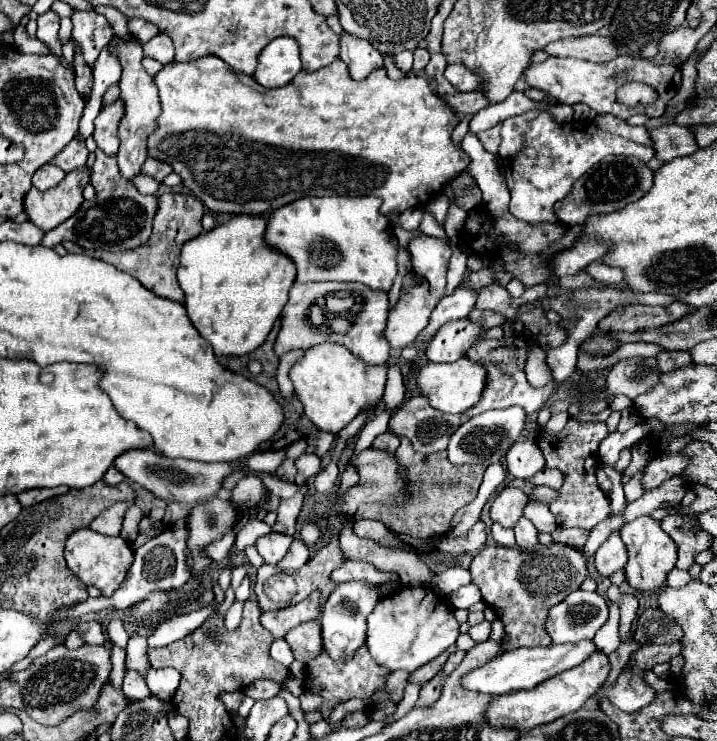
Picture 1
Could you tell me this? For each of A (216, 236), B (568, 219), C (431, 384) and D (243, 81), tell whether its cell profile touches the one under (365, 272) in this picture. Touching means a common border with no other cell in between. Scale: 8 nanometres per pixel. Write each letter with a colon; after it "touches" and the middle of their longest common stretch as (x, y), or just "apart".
A: touches (277, 249)
B: apart
C: apart
D: touches (335, 195)

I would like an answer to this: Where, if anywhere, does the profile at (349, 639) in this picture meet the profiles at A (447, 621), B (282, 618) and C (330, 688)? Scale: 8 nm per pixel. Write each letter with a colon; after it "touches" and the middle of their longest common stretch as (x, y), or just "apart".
A: touches (367, 617)
B: touches (319, 611)
C: touches (344, 658)

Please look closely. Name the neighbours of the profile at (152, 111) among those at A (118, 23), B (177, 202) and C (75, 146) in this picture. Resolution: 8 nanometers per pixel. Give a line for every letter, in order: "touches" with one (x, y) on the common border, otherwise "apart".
A: touches (123, 36)
B: apart
C: apart

